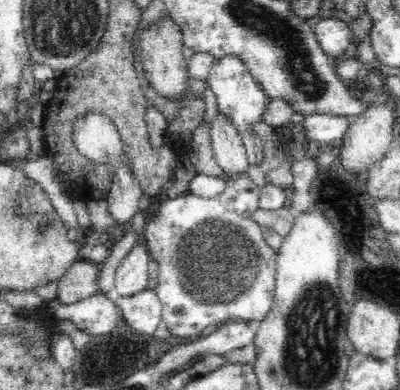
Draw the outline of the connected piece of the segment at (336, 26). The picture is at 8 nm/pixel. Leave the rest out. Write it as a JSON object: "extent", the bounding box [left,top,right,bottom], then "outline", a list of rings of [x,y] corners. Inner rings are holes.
{"extent":[315,17,352,61],"outline":[[[324,17],[315,27],[315,38],[331,60],[338,61],[352,42],[349,19]]]}

